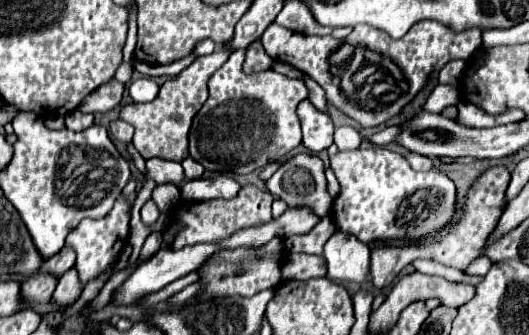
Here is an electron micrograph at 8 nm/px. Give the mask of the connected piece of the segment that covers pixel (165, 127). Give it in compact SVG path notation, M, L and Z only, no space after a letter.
M218 46L210 56L198 56L192 66L182 70L176 78L170 78L168 82L164 82L156 100L152 100L148 104L140 104L140 106L128 104L122 108L120 118L130 122L136 128L132 144L144 160L158 156L164 160L182 162L182 158L188 156L188 132L192 126L192 118L196 116L196 112L202 108L202 104L208 98L206 82L228 60L228 56L232 52L234 50L230 50L230 48Z

